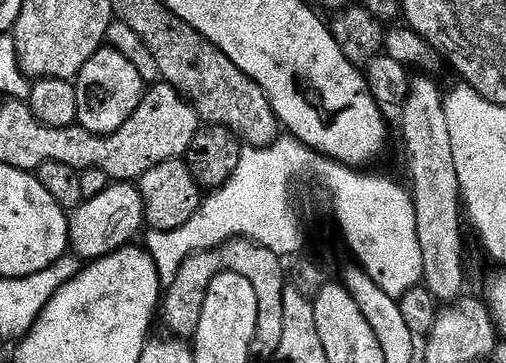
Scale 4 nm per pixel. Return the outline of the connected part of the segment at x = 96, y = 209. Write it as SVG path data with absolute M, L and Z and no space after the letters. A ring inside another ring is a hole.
M115 181L95 196L84 198L83 204L70 212L67 221L66 242L83 261L103 259L132 242L131 239L144 226L143 198L138 186L131 181Z

